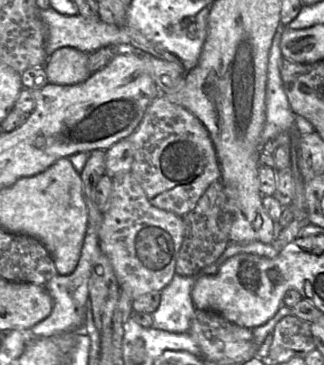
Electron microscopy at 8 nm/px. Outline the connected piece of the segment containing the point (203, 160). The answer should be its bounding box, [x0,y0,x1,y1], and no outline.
[126,95,220,217]

